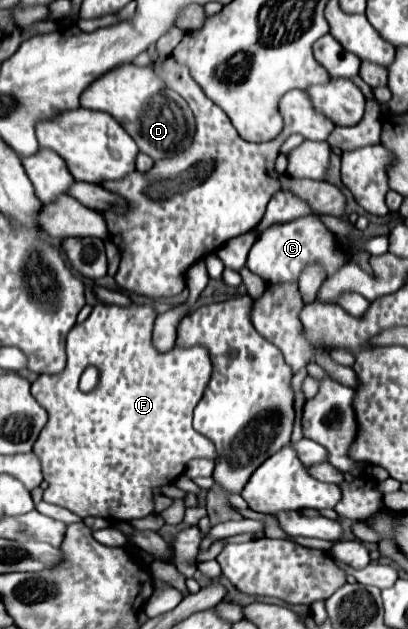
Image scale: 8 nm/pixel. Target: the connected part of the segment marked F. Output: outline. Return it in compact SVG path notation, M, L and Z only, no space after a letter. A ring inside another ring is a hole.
M97 304L93 308L93 312L89 314L89 318L81 324L81 326L73 326L73 330L67 334L67 366L63 372L59 374L41 374L33 384L31 384L31 394L35 396L35 400L47 410L49 414L49 422L45 424L45 428L41 430L33 452L37 454L39 462L41 462L41 470L43 470L43 478L49 484L47 490L43 492L43 500L49 504L57 504L63 506L67 510L71 510L77 516L101 516L110 522L127 522L135 520L135 518L145 518L149 514L155 512L155 504L153 504L153 490L165 484L171 484L177 480L177 476L183 474L185 466L195 460L195 458L207 458L207 460L217 460L217 450L213 446L213 442L209 438L205 438L203 434L199 434L191 422L193 422L193 408L197 406L197 402L203 398L203 390L209 384L209 378L213 374L213 362L211 362L211 354L205 346L189 346L189 348L179 348L173 346L169 352L159 352L153 346L153 326L157 320L157 312L151 306L143 306L143 304L129 304L129 306L115 306L115 304ZM87 366L95 366L99 370L99 382L93 388L93 392L81 392L79 390L79 378L83 374L83 370Z

